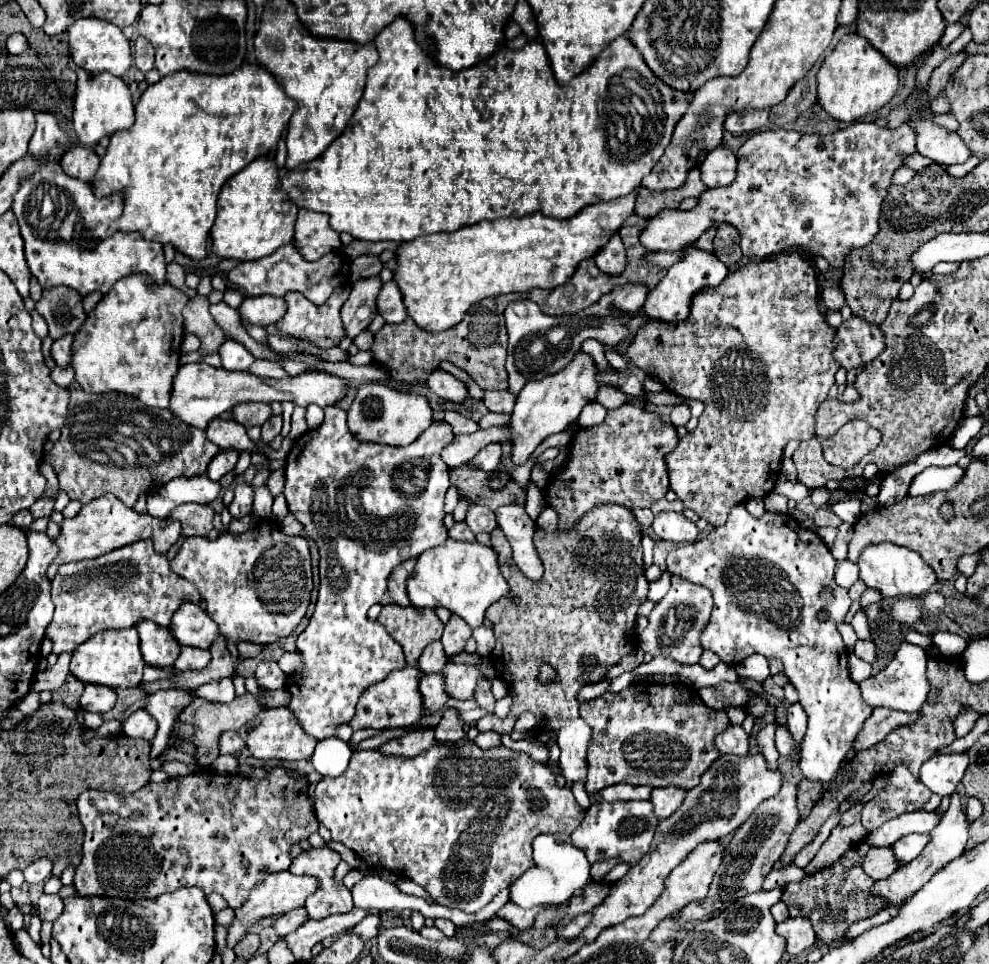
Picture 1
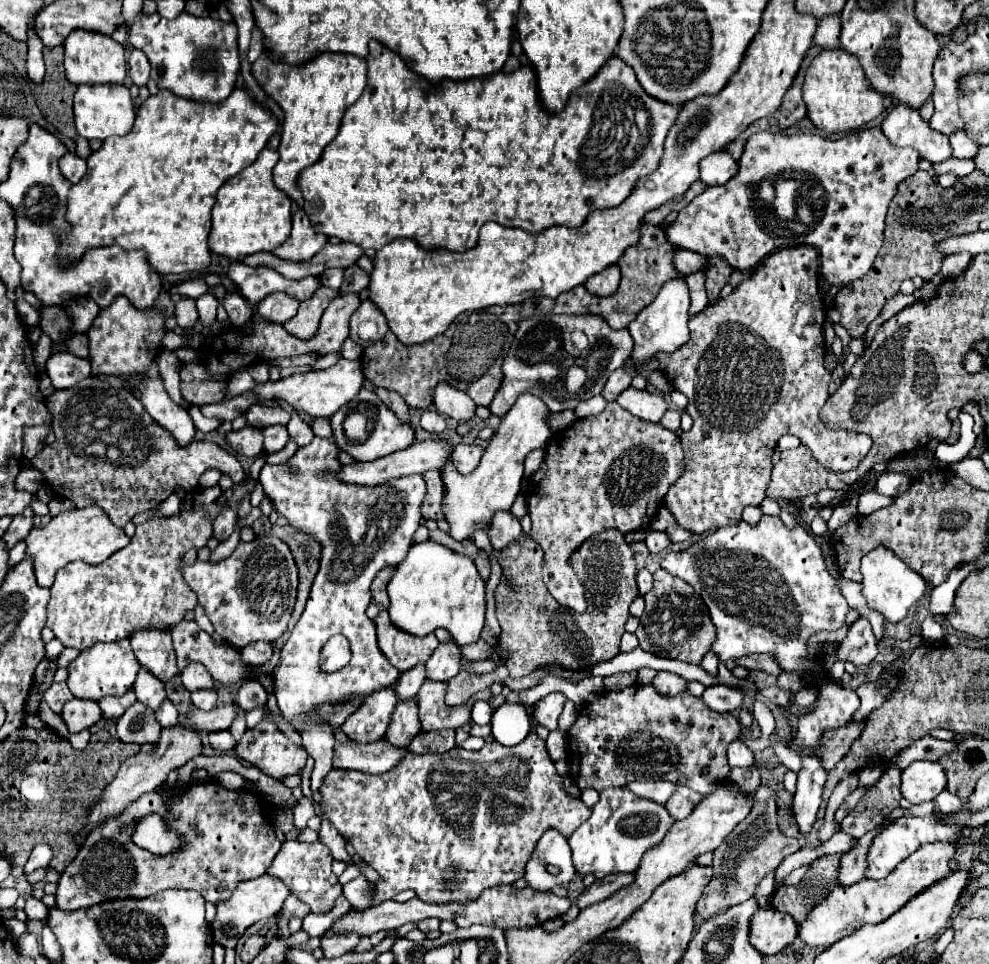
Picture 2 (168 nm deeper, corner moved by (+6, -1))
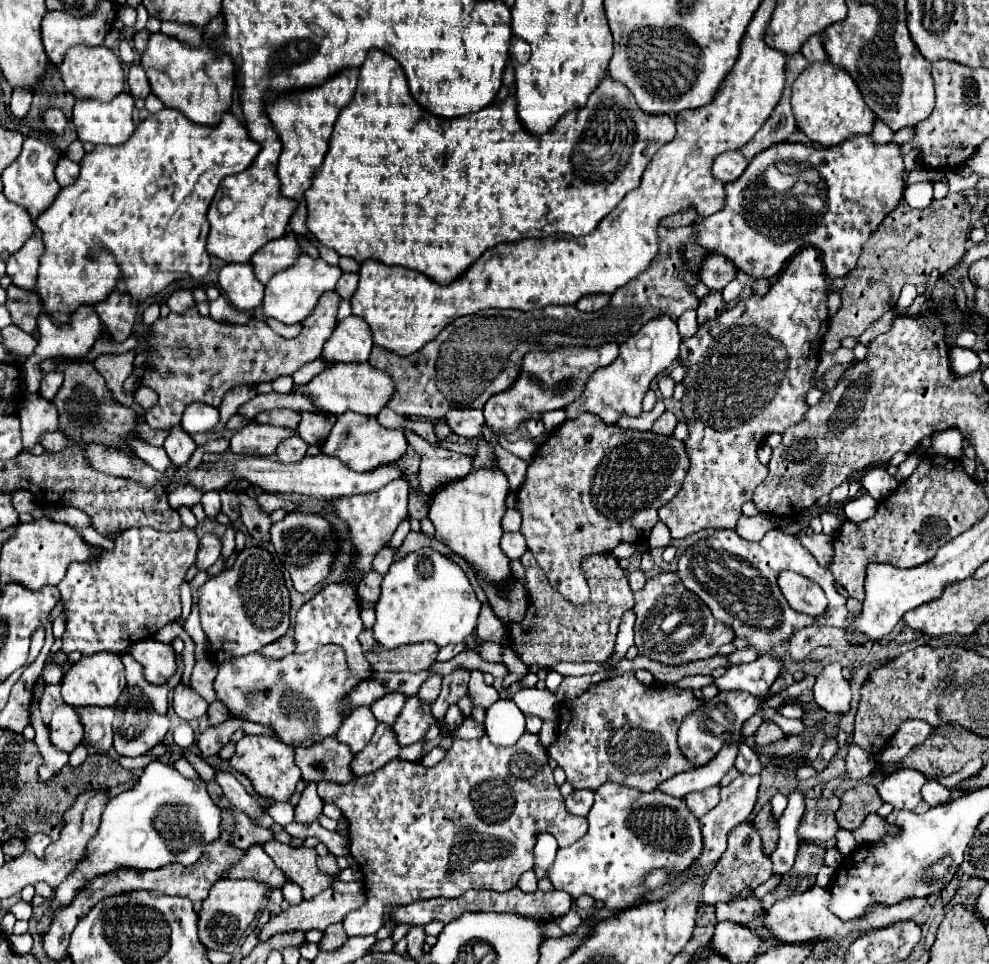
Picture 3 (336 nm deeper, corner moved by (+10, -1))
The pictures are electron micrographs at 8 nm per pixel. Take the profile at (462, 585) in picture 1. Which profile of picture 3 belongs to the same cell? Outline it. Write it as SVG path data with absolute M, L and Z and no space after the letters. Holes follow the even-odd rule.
M425 547L395 561L383 577L381 597L375 603L373 637L385 649L423 641L433 641L437 647L465 643L471 641L479 609L481 603L475 597L475 589L465 571L455 561ZM421 569L429 573L421 575Z

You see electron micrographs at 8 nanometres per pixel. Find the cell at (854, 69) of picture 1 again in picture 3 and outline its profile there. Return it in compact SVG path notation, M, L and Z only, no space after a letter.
M829 61L809 65L793 83L791 107L799 129L813 141L823 147L839 145L855 135L871 133L875 117L871 109L863 103L863 97L855 81L843 69L837 69Z

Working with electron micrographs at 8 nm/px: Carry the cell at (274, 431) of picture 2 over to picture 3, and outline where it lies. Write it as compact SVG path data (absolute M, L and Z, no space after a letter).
M291 437L277 447L277 457L281 463L297 463L301 461L301 457L307 455L307 447L309 445L301 437Z

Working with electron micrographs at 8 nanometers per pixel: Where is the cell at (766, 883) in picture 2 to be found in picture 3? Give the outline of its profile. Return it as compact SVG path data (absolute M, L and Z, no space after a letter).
M747 897L747 899L737 899L729 903L717 903L715 905L715 917L717 921L735 921L735 923L747 923L751 919L757 919L763 915L761 911L761 901L757 897Z

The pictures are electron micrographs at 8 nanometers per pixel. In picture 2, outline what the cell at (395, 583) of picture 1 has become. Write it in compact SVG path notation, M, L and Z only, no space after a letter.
M385 567L381 569L381 573L377 573L377 577L373 579L373 585L371 585L371 591L373 591L373 599L383 605L385 609L389 607L389 595L387 595L387 583L391 581L395 573L395 567Z

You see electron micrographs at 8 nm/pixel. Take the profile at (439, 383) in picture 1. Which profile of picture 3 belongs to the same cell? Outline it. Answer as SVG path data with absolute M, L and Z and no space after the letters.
M453 407L447 413L447 425L453 429L453 433L469 441L481 437L483 423L485 423L483 413L477 409L455 409Z

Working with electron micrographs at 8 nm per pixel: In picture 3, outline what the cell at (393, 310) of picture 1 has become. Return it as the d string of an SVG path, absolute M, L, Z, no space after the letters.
M345 317L343 321L337 323L333 335L325 343L321 359L325 365L335 365L335 363L357 363L357 361L367 361L369 353L373 349L373 339L369 325L361 317Z

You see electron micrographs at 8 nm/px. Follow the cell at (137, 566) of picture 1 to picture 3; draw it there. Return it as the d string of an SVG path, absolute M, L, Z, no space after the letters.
M139 527L121 533L115 539L113 549L97 551L91 561L71 563L65 579L57 585L67 611L67 627L63 635L63 651L79 651L83 655L95 655L101 651L119 651L137 641L151 639L161 627L181 617L181 595L179 587L185 573L195 563L199 539L193 529L181 527L181 531L165 533L153 527Z

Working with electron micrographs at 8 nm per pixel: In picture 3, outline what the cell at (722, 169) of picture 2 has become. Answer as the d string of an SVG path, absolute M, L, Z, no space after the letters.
M729 151L715 159L713 175L717 179L721 179L723 183L729 183L729 181L741 177L741 173L747 169L747 165L749 165L749 161L745 159L745 155L741 151Z

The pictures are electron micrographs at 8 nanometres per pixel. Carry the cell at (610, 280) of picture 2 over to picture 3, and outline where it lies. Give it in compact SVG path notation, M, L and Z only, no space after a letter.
M589 295L589 297L583 297L579 303L577 303L577 309L583 311L583 313L591 313L591 311L599 311L601 307L605 307L609 303L609 295Z

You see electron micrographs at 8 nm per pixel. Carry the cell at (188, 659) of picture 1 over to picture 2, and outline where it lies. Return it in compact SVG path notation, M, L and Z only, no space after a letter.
M191 661L191 665L181 671L181 683L189 691L207 689L207 687L213 687L213 677L209 677L209 671L205 669L205 665L201 665L197 661Z

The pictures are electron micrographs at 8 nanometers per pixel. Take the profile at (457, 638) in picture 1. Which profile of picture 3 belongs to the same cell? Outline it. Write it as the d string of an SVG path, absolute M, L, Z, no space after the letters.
M431 675L419 689L417 697L421 701L425 701L427 705L431 705L435 699L437 699L437 693L441 691L441 675Z

